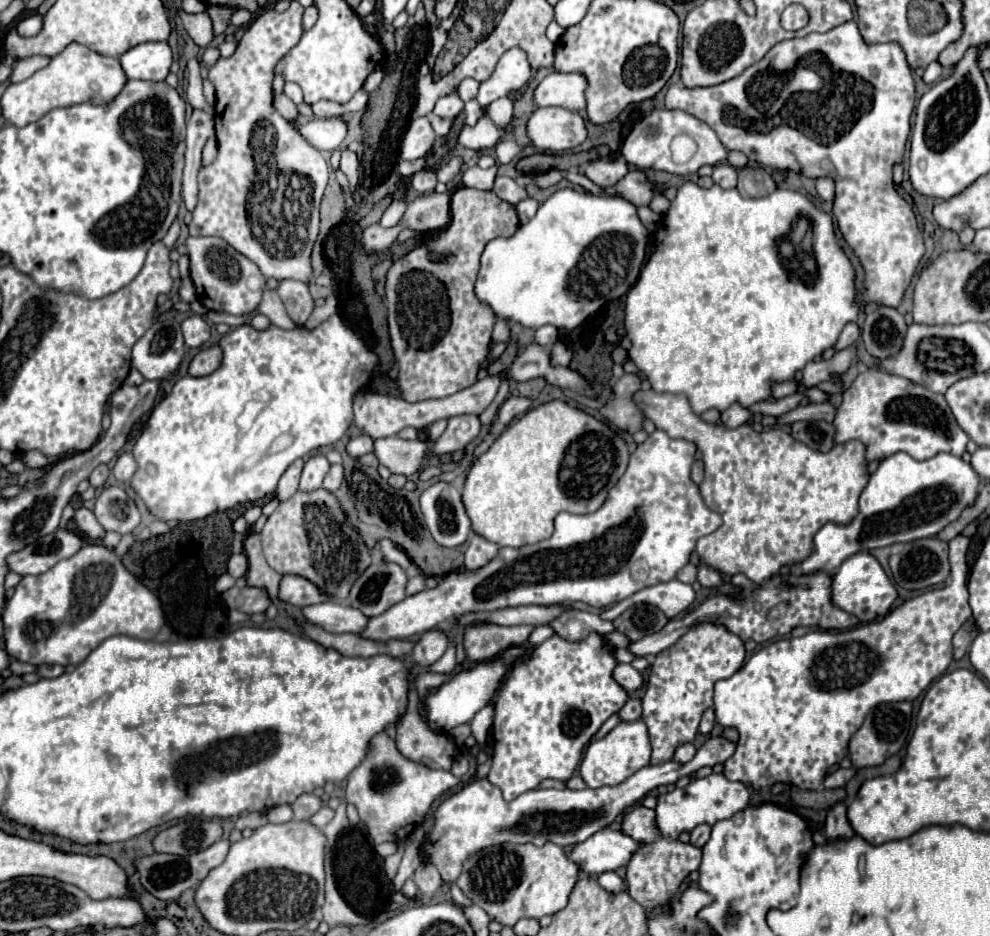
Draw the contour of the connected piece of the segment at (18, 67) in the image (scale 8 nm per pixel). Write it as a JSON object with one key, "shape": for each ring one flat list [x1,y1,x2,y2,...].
{"shape":[[29,56,29,58,17,60,15,62,15,70,13,70,11,78,9,78,9,84,23,82,25,78,29,78,33,72,37,72,39,68,43,68,47,64,49,64,49,58,45,58,45,56]]}

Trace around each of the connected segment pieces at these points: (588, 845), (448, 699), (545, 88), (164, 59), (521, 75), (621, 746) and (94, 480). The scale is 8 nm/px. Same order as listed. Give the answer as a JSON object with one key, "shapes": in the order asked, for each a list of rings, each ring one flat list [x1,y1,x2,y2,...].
{"shapes":[[[599,830,583,844,577,844,569,858,587,874,603,874,627,866,631,856,639,852,643,842,619,832,619,830]],[[513,646,509,650,505,650,499,658,489,660,489,662,481,662,475,664,471,670,461,670,459,674,455,674,449,682,445,682,443,686,439,686,439,690,435,694,429,694,425,698,425,706,427,706,427,724,431,724,431,728,439,728,439,732,449,732,451,728,459,726,459,724,467,724,473,720,473,716,491,700,491,696,495,694,495,690,499,688,507,668,525,654,523,646]],[[551,72,537,84,533,100,537,106,559,106,579,112,585,108,585,86,587,82,579,74]],[[145,42,125,52,119,62,129,78,165,80,173,60,167,42]],[[511,48,499,60,493,76,481,82,477,102,487,108,497,98,509,96,514,90,520,90,531,78,531,67,523,50]],[[643,720,619,722,603,740,591,740,581,760,579,772,589,788,617,786,625,782,629,776,633,776,637,770,645,768,649,764,649,758,651,758,651,746,647,736,647,726,643,724]],[[101,464,101,466,97,466,97,468,91,472,89,482,91,482,91,486,99,488,99,486,103,486,103,484,105,484,107,476,109,476,109,466,107,466,107,464]]]}

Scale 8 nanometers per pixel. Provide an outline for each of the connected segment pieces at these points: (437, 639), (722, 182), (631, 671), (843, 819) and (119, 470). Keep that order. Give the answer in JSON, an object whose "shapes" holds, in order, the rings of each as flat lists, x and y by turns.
{"shapes":[[[429,630,421,634,421,638,413,648,413,662,419,666,431,666,443,656,443,652,447,650,447,644,449,640,443,630]],[[717,164,713,170,713,182,721,188,735,188,737,186,737,170,731,164]],[[619,664,619,668,615,668,615,680,627,690,627,692,637,692,643,688,645,680,643,674,637,672,631,664]],[[837,804,829,810,827,820,825,820,825,836,831,842,849,840,855,836,855,830,851,828,851,824,847,820,847,806,845,804]],[[121,454,115,468,113,468,113,474,119,482,129,482,131,476,135,474,137,470,137,464,135,464,135,458,131,454]]]}

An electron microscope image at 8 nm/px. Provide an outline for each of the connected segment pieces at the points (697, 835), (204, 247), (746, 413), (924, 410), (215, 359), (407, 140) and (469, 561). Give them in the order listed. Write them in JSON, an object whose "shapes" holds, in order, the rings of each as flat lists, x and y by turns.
{"shapes":[[[707,824,697,826,697,828,691,832,691,844,697,846,697,848,703,848,705,842,709,840,709,834,711,834,711,826,707,826]],[[189,236,185,240,187,254,191,258,191,278,197,288,197,298,207,310,227,312,227,314,249,314,257,308,261,292,265,288,265,276,259,272,257,264,239,254,221,238,209,236]],[[739,402,731,404,723,414,721,414,721,420,725,424,725,428,739,428,741,424,745,424,749,418,751,418,751,410,749,408,743,408]],[[877,368,863,370,853,380,853,384,843,392,843,402,835,412,833,428,835,428,833,444,843,444,843,442,849,442,849,440,863,442,867,462,883,460,883,458,899,452,899,450,907,452,915,460,927,460,927,458,935,456,937,452,949,452,949,454,955,454,955,456,963,456,965,450,967,450,967,442,969,442,967,432,957,424,957,420,955,420,955,416,953,416,953,412,951,412,943,394,935,394,925,386,913,384,907,378,893,376,893,374,881,372]],[[209,346,193,358,193,362,189,366,189,374,191,376,207,376,219,368,221,360,223,360,223,350,219,346]],[[425,116,417,118,407,126,407,130,403,134,399,156,409,162,423,158,431,150,433,142,435,142,435,134,429,124,429,118,425,118]],[[481,534,471,536,469,546,465,550,465,568,481,568,483,564,487,564,487,560,491,560,491,556,495,556,495,552,499,550,497,544,489,542,487,538,483,538]]]}

